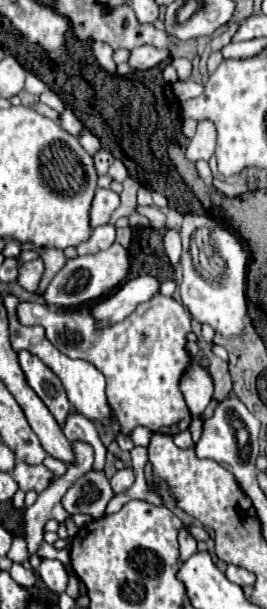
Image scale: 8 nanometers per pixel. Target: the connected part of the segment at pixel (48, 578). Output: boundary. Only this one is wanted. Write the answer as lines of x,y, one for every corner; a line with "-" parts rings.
44,559
42,565
38,567
38,571
40,571
42,581
48,585
50,591
56,591
56,593
66,591
66,587
68,587
68,571
60,561

